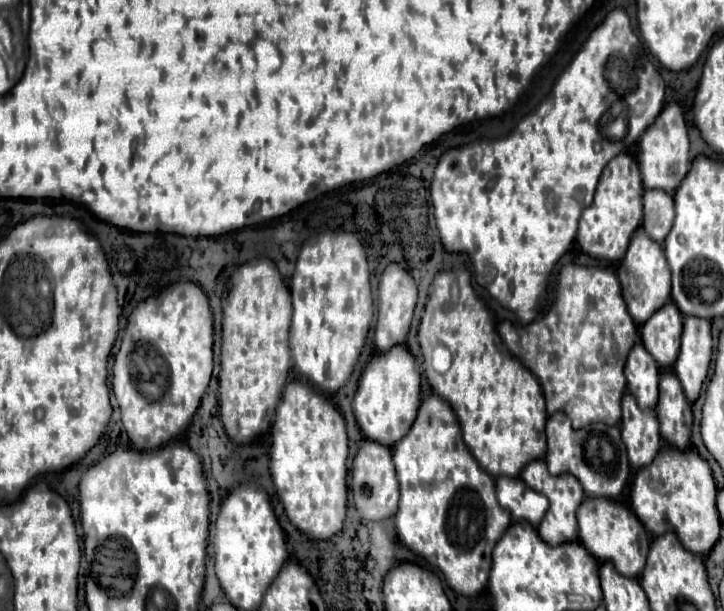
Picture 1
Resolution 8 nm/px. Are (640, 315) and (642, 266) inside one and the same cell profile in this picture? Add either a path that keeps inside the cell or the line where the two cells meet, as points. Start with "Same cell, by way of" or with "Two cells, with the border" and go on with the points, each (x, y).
Same cell, by way of (652, 297)

